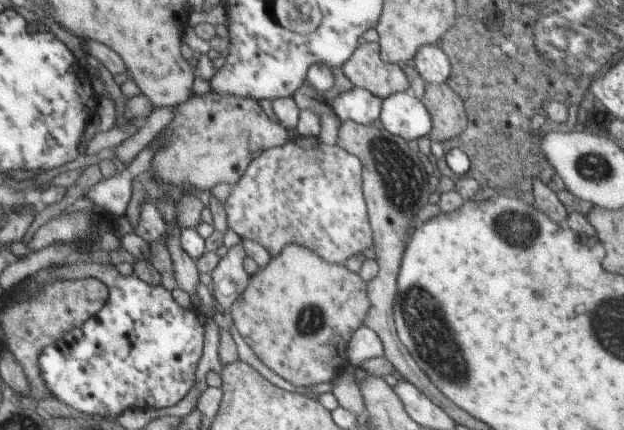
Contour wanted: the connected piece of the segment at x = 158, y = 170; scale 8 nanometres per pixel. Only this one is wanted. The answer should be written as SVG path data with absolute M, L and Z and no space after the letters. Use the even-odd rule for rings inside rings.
M211 90L206 95L193 95L188 103L179 106L174 119L165 126L158 136L163 146L155 152L151 160L151 171L156 183L168 185L169 189L180 189L183 192L194 190L212 190L217 184L235 185L246 172L253 158L261 152L274 147L281 147L289 140L287 129L273 122L261 109L258 102L248 97L219 95Z

